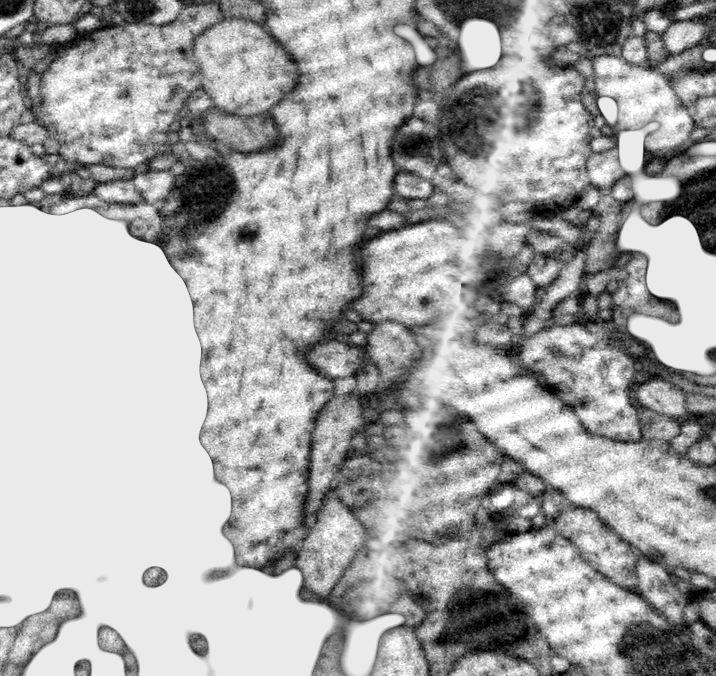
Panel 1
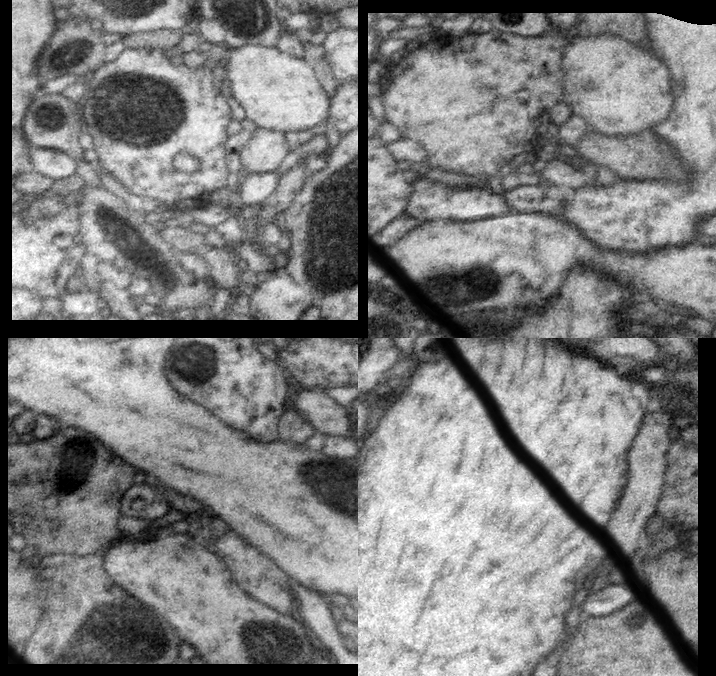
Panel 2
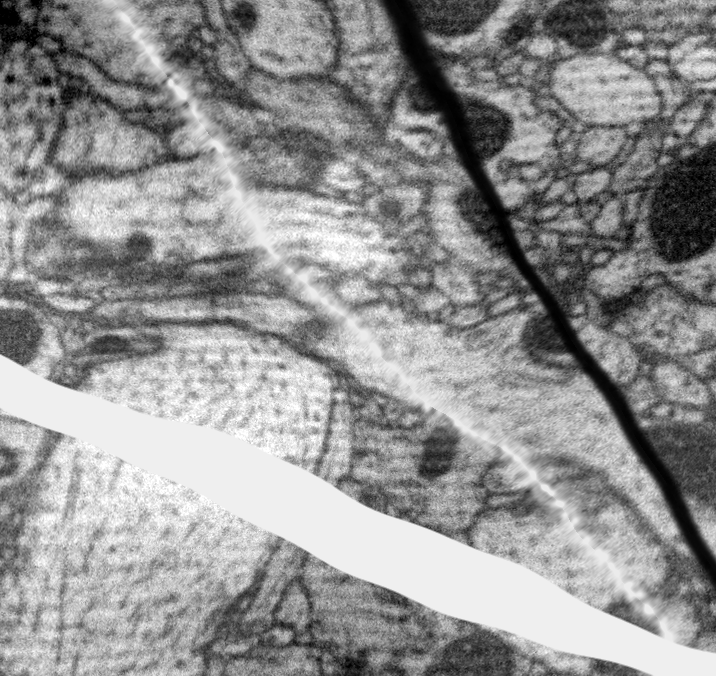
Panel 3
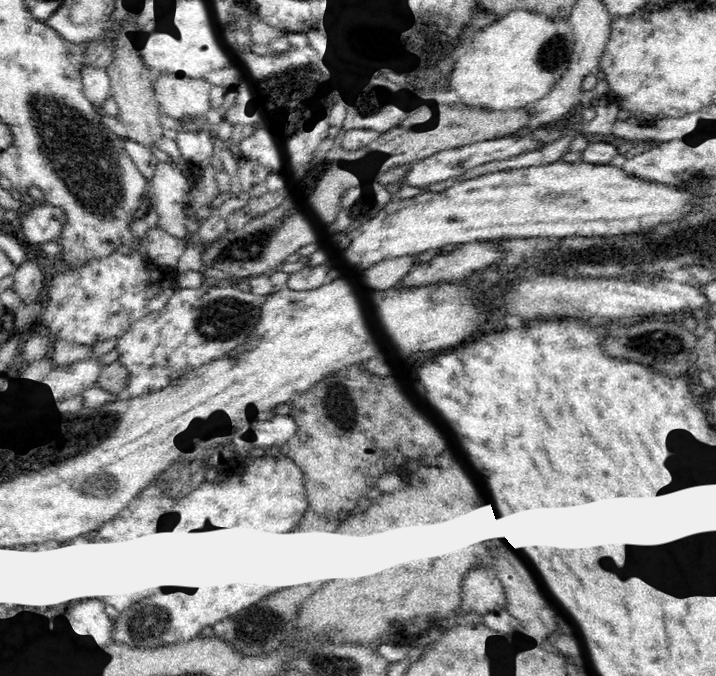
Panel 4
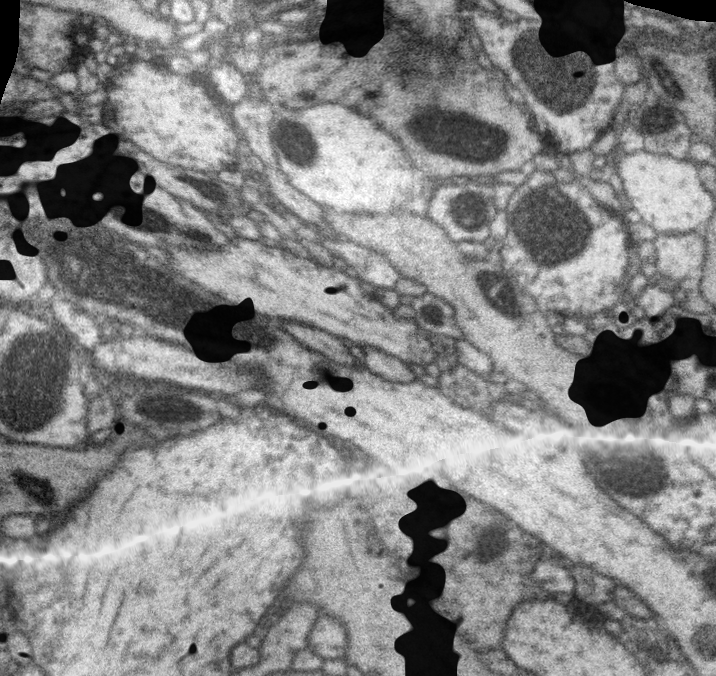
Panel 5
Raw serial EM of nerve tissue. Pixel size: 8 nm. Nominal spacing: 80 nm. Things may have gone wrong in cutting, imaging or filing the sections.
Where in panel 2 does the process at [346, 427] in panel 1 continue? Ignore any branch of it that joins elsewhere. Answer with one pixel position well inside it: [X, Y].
[647, 458]

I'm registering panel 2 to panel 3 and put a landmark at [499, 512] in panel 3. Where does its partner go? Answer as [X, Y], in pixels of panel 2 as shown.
[132, 536]

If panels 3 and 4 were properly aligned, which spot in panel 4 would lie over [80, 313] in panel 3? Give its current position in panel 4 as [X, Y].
[700, 301]

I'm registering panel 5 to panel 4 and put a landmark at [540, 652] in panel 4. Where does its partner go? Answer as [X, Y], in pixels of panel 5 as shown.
[278, 673]

